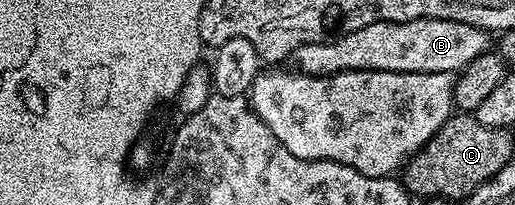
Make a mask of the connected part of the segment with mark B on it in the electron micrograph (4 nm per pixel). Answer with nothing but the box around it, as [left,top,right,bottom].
[291,17,491,77]

